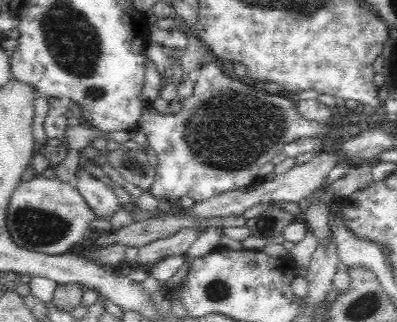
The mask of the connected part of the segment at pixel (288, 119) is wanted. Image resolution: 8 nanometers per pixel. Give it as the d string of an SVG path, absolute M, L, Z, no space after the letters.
M212 57L201 63L198 71L193 94L181 100L178 114L161 114L149 105L138 120L136 130L143 131L159 159L156 179L150 186L150 192L157 198L177 200L191 196L199 202L222 192L247 189L259 180L261 167L271 163L287 144L329 130L329 121L319 123L303 119L294 101L265 92L259 94L261 81L247 75L226 76L220 61Z

